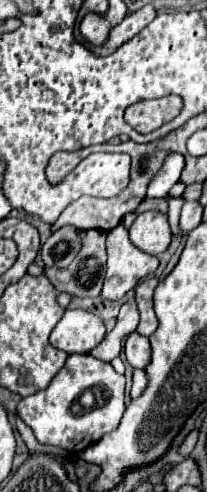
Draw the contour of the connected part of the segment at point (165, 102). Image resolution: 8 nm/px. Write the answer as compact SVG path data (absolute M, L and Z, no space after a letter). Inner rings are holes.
M168 95L162 99L152 99L152 101L130 105L124 117L138 133L150 133L158 129L162 123L174 119L180 113L180 105L182 105L180 97Z

